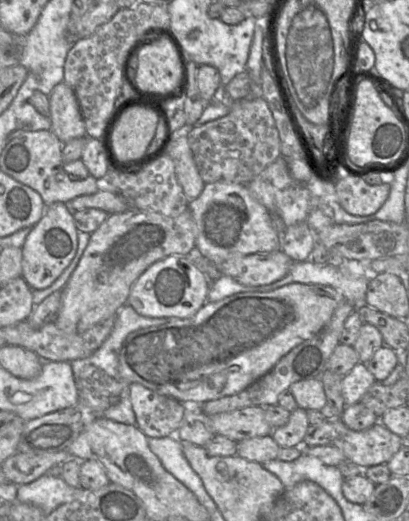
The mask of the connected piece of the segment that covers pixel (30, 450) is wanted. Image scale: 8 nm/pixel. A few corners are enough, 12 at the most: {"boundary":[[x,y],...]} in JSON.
{"boundary":[[93,365],[75,405],[25,422],[17,452],[67,451],[118,403],[123,382]]}

